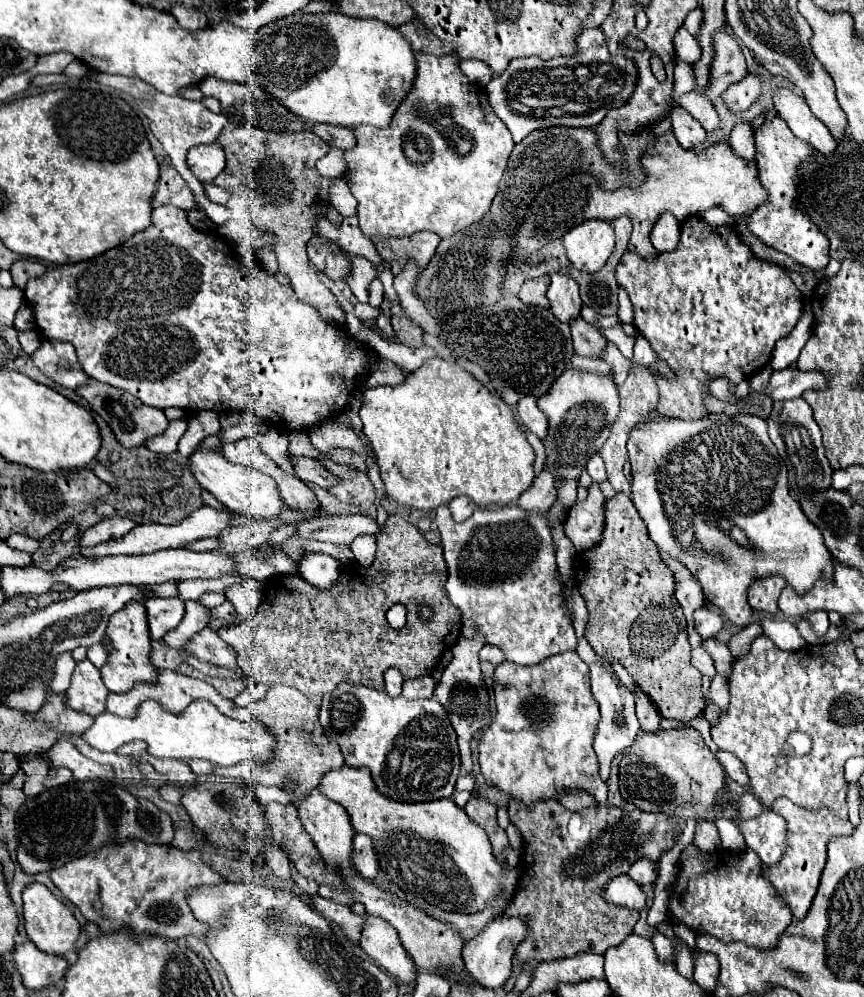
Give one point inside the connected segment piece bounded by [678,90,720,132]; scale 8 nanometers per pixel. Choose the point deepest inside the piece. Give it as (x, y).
(696, 105)

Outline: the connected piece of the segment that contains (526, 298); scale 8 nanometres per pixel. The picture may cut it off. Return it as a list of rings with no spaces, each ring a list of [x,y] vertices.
[[[540,276],[534,280],[526,280],[518,292],[518,298],[524,304],[534,304],[540,308],[548,308],[548,298],[546,298],[546,290],[550,284],[550,276]]]

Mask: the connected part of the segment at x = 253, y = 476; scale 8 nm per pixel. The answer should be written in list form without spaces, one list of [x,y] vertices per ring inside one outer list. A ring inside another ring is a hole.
[[[196,448],[194,454],[190,456],[190,470],[198,478],[198,482],[236,516],[254,518],[254,520],[272,520],[278,518],[280,512],[286,508],[286,504],[278,494],[276,482],[268,474],[232,464],[220,452]]]

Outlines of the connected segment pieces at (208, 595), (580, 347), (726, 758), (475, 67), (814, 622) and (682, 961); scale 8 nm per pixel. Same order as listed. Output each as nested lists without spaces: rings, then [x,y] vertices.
[[[206,592],[200,597],[200,602],[205,607],[212,609],[226,600],[226,594],[217,592]]]
[[[576,318],[570,322],[570,332],[572,332],[572,340],[574,340],[574,350],[580,356],[600,358],[600,354],[606,348],[606,338],[596,330],[596,326],[588,324],[582,318]]]
[[[718,750],[718,752],[716,752],[716,758],[718,758],[718,762],[722,764],[722,768],[726,770],[726,774],[728,774],[732,780],[736,780],[736,782],[740,782],[742,786],[748,788],[748,774],[746,774],[746,770],[744,770],[744,764],[742,764],[734,754],[724,752],[724,750]]]
[[[464,60],[464,62],[460,62],[460,68],[472,84],[479,84],[480,87],[485,87],[493,78],[488,64],[480,62],[480,60]]]
[[[816,610],[816,614],[808,614],[808,618],[804,618],[804,620],[810,622],[810,626],[818,638],[822,638],[828,632],[830,620],[828,620],[828,614],[824,614],[824,610]]]
[[[678,942],[678,958],[676,958],[676,970],[678,974],[682,974],[684,978],[692,980],[692,972],[694,972],[694,960],[692,960],[692,950],[684,944]]]

